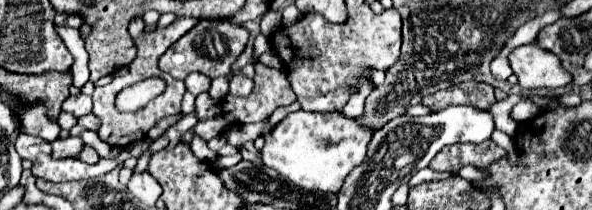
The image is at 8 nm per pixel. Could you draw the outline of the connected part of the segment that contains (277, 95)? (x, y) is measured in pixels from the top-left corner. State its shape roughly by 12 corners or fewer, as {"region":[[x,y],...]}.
{"region":[[255,65],[247,97],[227,95],[193,131],[205,141],[295,101],[283,69]]}

